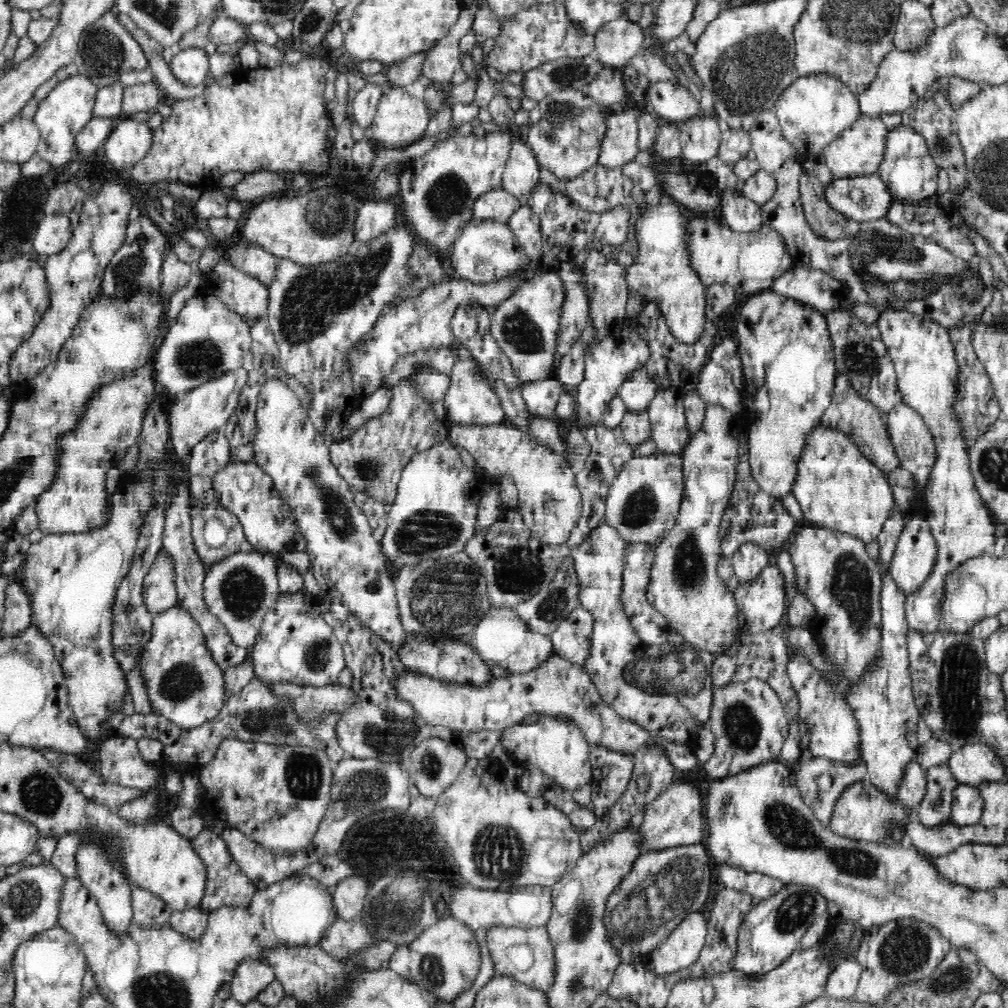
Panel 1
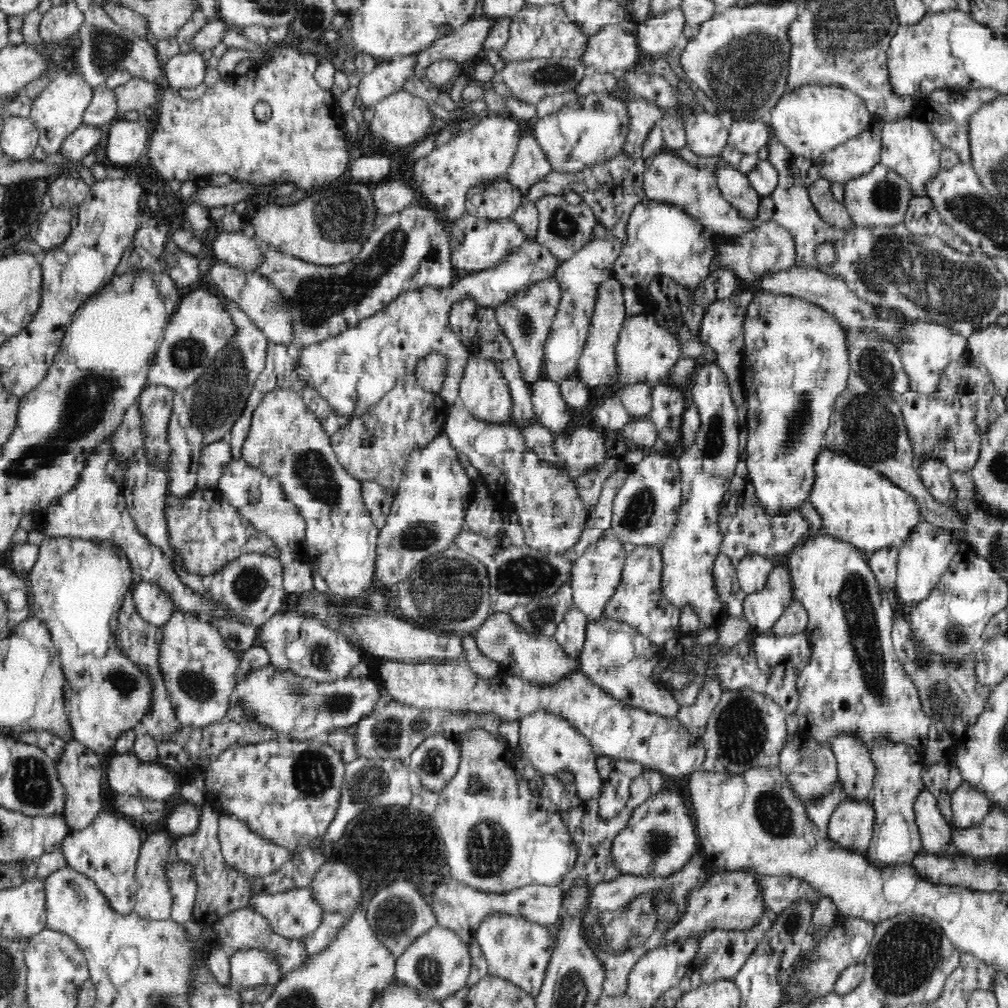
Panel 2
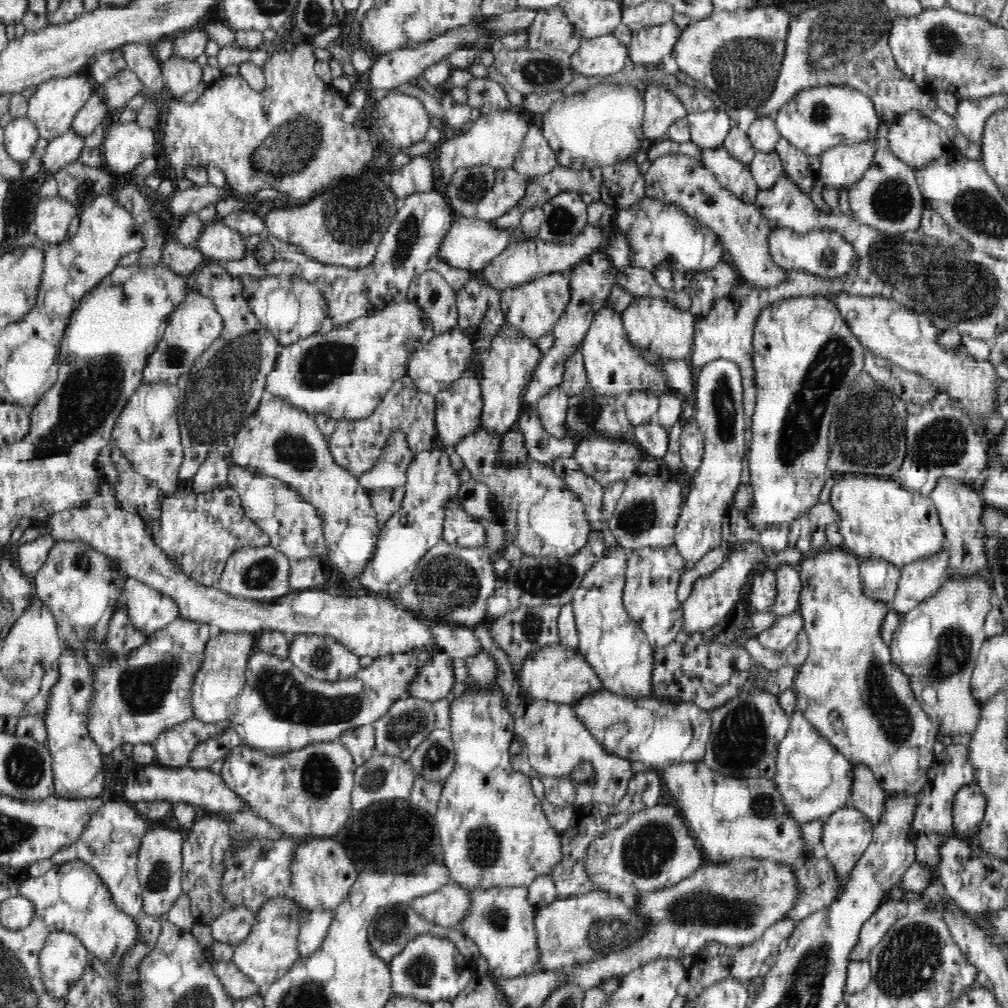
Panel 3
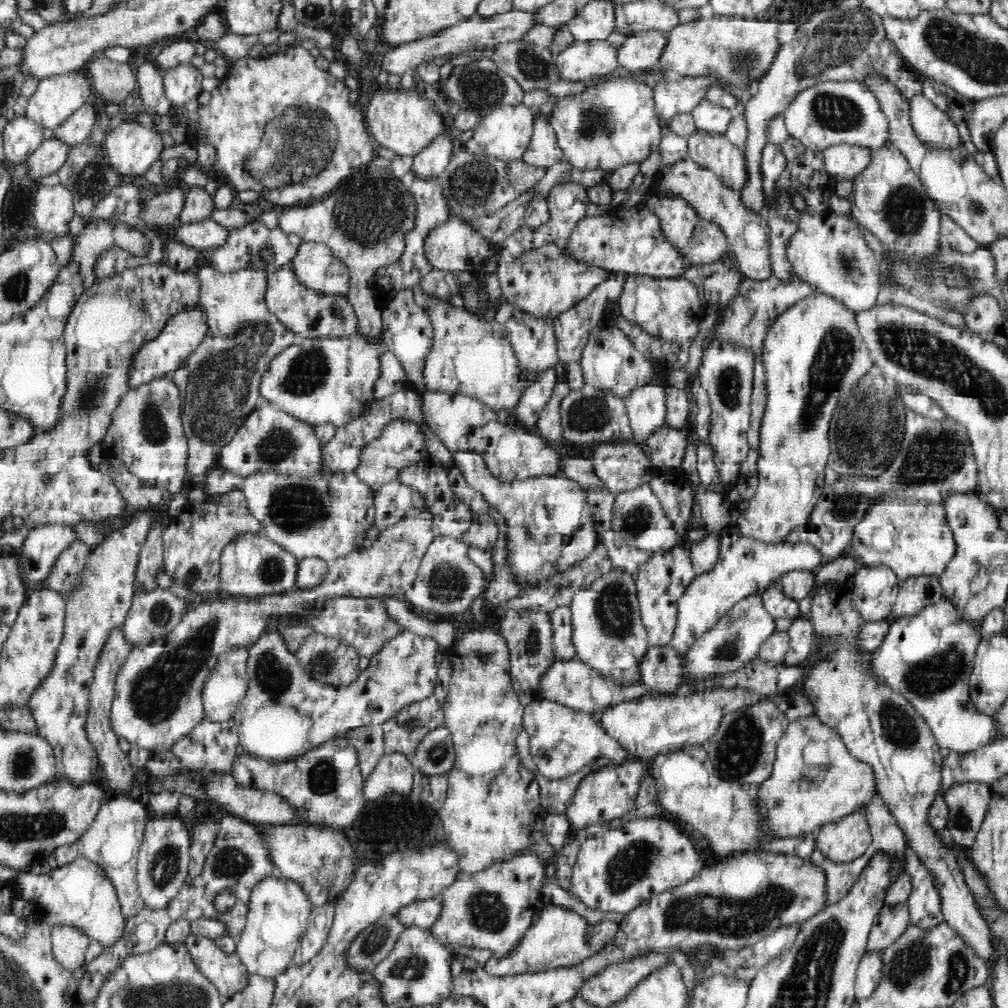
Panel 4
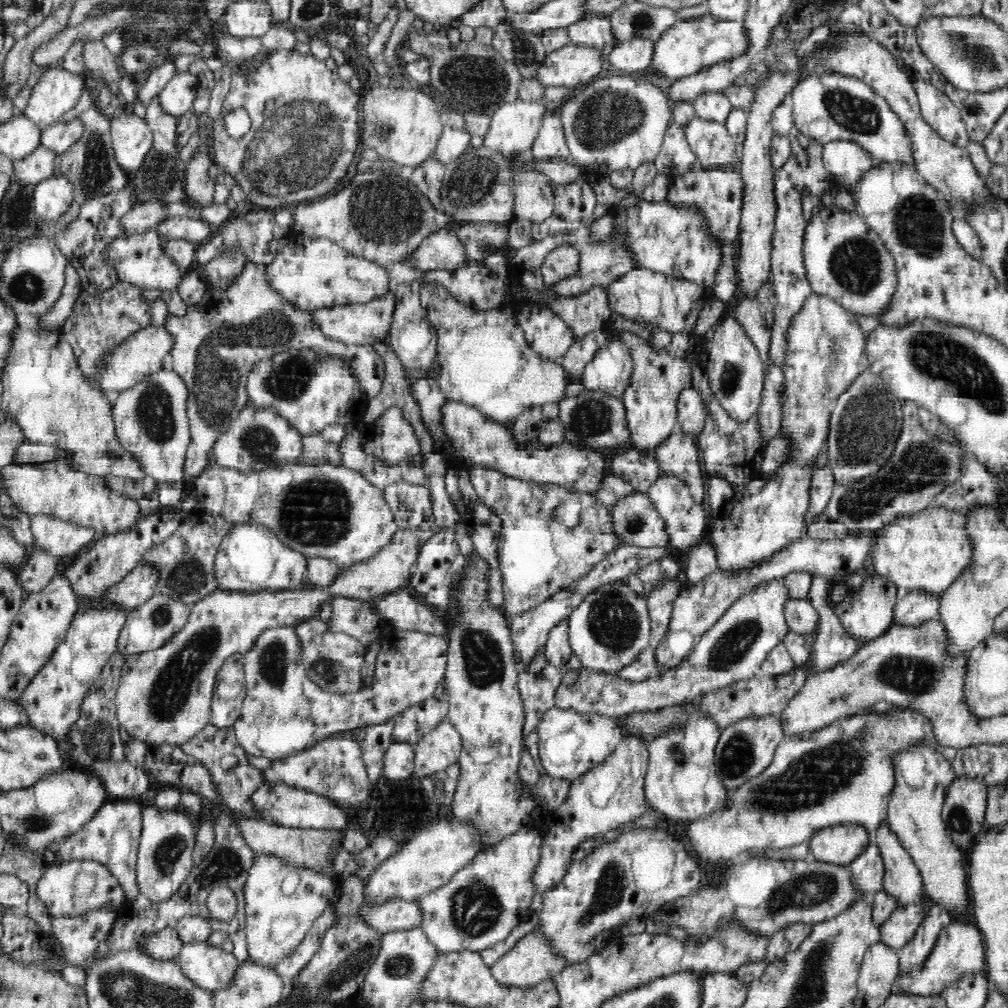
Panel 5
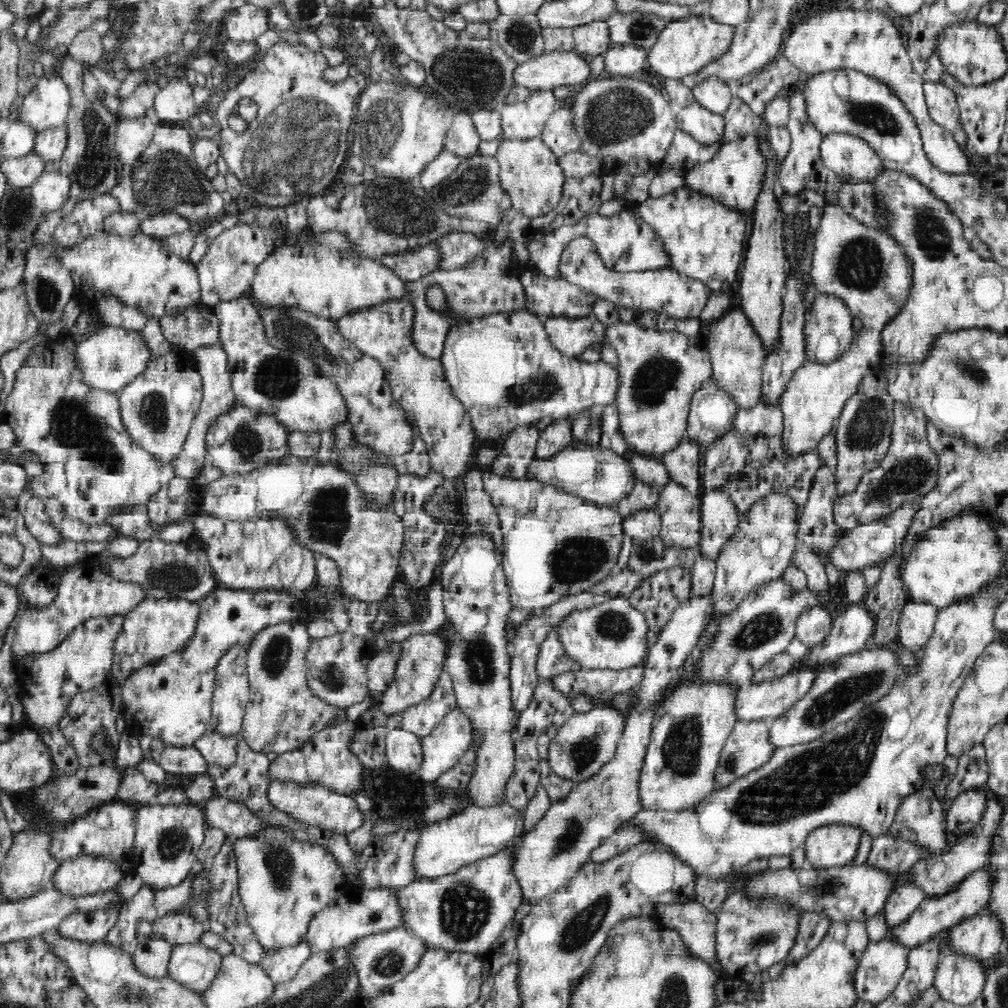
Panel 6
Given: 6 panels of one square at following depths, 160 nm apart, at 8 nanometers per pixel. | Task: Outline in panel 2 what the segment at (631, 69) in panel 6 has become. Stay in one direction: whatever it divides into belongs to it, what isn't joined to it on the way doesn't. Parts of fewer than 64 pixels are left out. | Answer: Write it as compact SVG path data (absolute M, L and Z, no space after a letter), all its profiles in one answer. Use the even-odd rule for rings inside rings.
M679 8L639 22L633 32L639 52L652 55L667 54L668 50L676 46L684 25L685 18Z

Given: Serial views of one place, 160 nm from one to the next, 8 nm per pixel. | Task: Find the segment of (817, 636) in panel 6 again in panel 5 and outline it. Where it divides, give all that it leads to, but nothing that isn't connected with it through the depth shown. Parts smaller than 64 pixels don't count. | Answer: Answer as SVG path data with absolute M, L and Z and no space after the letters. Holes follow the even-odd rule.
M807 598L788 600L787 606L784 608L784 616L789 626L789 632L802 636L818 632L820 615Z

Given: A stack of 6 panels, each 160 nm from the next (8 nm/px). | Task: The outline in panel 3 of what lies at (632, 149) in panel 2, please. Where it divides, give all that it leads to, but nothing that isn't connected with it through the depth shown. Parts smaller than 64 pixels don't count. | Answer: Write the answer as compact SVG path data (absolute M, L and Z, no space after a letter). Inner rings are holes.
M662 85L646 86L644 104L643 129L648 140L664 137L673 122L689 113L684 101Z

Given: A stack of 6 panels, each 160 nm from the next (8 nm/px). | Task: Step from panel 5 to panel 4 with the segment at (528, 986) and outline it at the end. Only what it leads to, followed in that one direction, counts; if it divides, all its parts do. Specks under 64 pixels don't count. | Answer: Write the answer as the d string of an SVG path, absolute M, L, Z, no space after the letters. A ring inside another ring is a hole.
M544 903L542 909L536 912L532 924L520 937L516 946L513 946L512 950L509 950L503 957L492 956L484 968L491 975L504 977L578 966L588 958L600 954L616 938L618 932L619 923L614 921L601 919L592 926L582 915L565 906Z

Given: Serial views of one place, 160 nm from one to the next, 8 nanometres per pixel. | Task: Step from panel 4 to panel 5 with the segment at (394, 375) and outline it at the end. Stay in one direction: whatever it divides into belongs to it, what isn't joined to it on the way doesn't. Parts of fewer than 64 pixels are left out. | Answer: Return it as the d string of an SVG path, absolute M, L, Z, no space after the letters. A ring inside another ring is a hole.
M249 263L237 282L225 292L210 291L198 304L190 305L188 315L183 318L172 317L166 320L165 327L173 340L170 353L173 370L182 375L190 390L188 400L188 418L191 441L187 446L183 466L185 478L199 477L204 469L212 464L211 448L218 435L228 428L229 422L248 406L248 395L245 394L245 382L251 366L258 359L270 358L273 354L290 352L290 350L310 350L320 357L336 358L345 362L349 373L357 380L358 389L368 401L376 399L382 391L385 379L385 362L371 346L347 345L326 336L317 324L310 311L300 310L292 303L284 301L274 293L264 281L264 265Z

